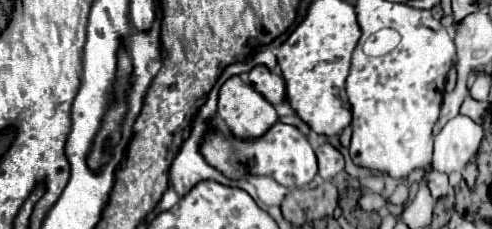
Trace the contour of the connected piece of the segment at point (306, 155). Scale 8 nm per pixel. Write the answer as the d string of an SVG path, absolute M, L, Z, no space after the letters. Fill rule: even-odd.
M277 121L259 139L239 139L233 137L229 131L219 129L207 131L203 135L199 153L207 159L207 163L211 163L211 167L215 167L219 173L233 181L245 179L245 175L267 175L283 187L299 187L311 183L317 175L317 159L313 147L297 127L285 125L281 121Z

